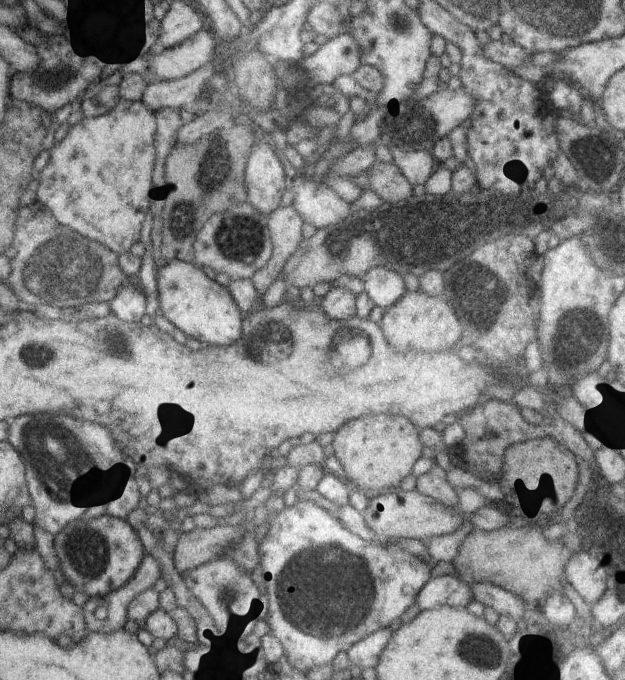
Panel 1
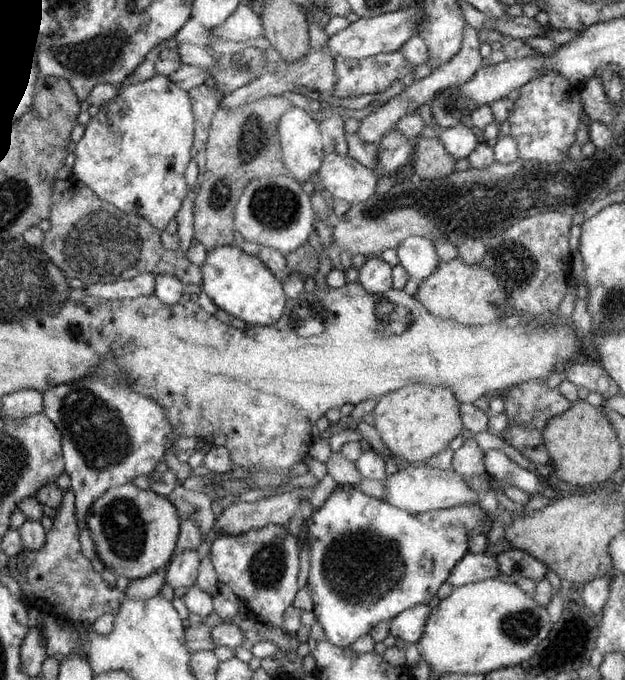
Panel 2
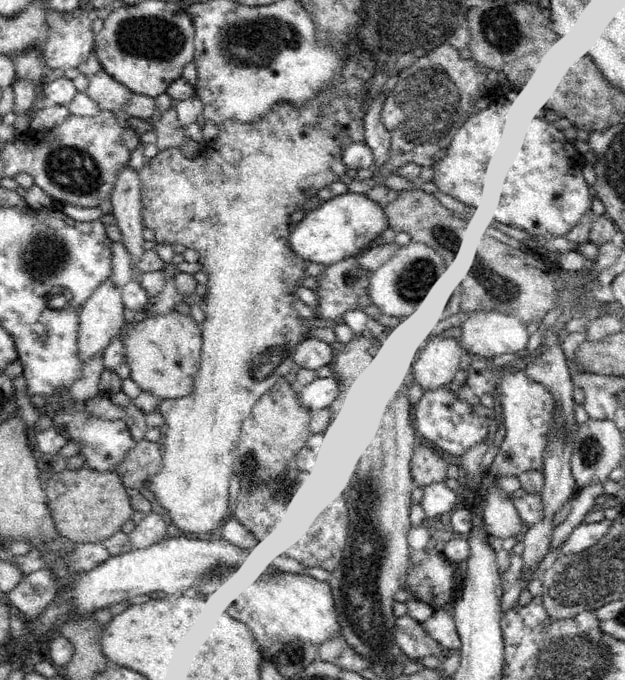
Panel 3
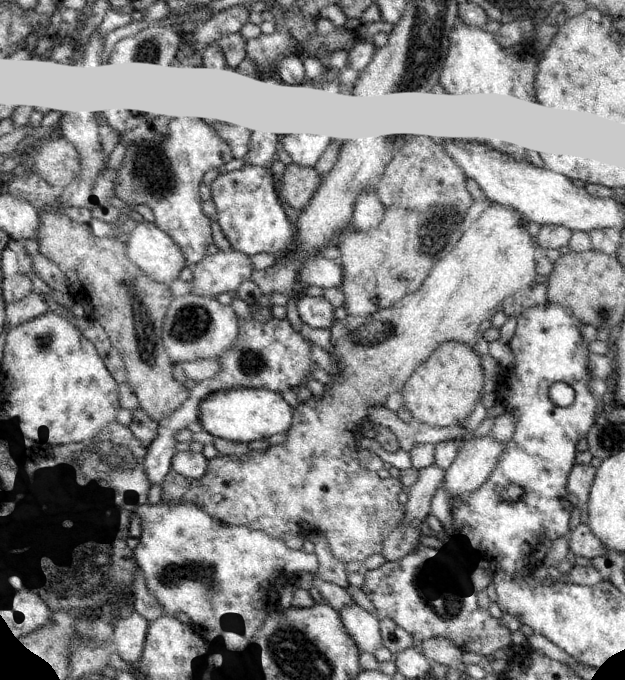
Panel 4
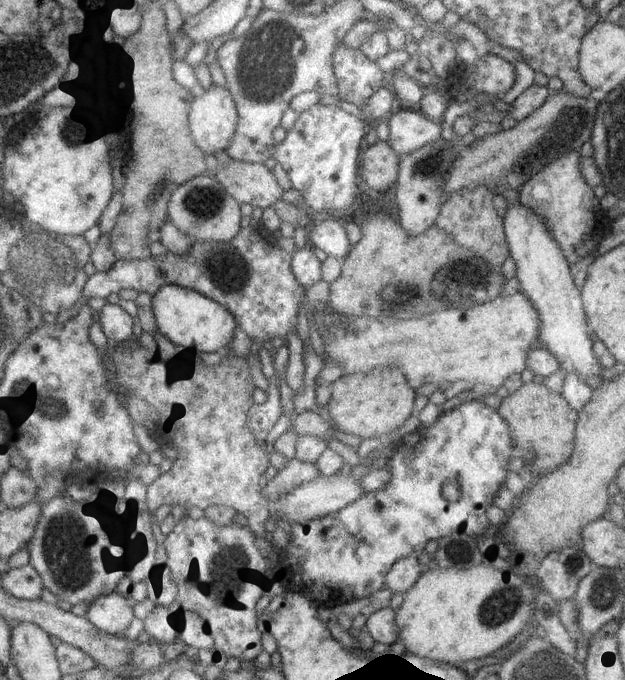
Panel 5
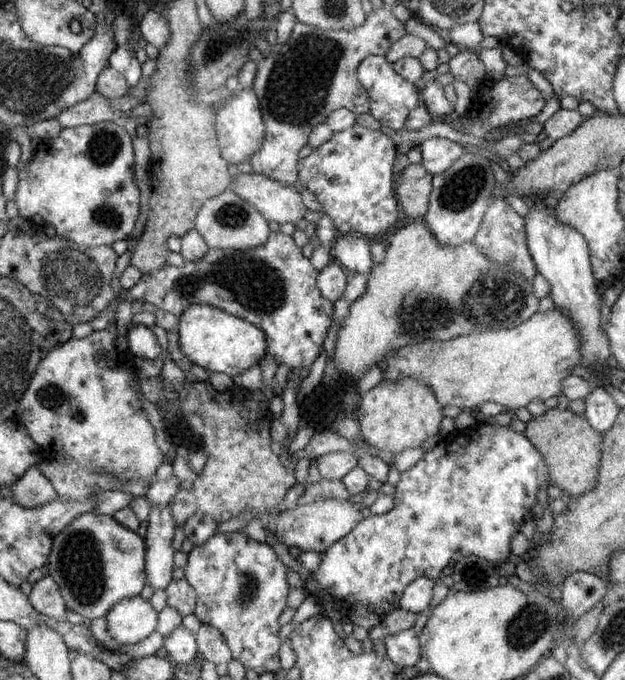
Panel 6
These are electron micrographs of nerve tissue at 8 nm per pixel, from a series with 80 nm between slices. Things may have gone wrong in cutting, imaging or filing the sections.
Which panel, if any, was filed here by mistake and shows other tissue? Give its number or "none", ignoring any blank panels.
none

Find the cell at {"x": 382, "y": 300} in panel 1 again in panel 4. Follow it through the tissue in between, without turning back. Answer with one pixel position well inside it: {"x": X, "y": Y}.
{"x": 318, "y": 271}

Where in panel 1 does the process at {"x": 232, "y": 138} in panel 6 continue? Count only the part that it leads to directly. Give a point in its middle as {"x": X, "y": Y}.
{"x": 265, "y": 178}

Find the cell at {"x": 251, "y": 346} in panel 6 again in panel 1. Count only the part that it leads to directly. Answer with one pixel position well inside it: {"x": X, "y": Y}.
{"x": 195, "y": 304}

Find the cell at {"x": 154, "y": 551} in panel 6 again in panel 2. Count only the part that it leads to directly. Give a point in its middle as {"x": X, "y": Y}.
{"x": 181, "y": 574}

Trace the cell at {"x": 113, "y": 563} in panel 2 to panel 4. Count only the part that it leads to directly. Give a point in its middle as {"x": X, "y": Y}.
{"x": 307, "y": 653}

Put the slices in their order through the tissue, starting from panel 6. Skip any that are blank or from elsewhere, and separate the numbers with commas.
6, 5, 4, 3, 2, 1

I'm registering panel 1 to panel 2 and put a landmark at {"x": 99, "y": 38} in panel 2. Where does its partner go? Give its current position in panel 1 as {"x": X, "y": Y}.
{"x": 61, "y": 63}

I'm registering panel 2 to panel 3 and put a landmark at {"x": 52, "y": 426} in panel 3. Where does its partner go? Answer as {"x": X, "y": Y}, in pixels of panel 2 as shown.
{"x": 525, "y": 496}

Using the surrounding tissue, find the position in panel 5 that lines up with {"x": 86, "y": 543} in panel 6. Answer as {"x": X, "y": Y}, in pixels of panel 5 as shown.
{"x": 66, "y": 530}

